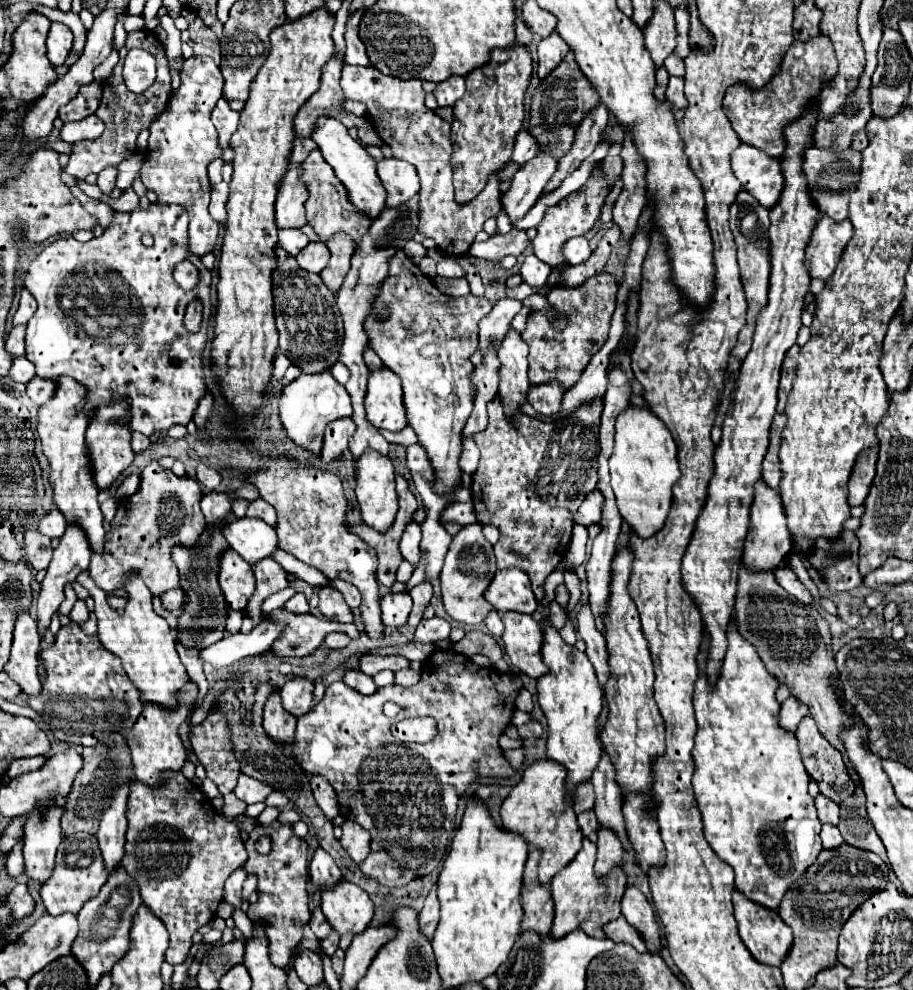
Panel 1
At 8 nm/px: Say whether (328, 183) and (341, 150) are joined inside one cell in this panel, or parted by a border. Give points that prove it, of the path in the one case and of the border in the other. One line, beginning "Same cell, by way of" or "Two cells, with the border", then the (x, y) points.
Two cells, with the border (318, 148), (323, 154), (325, 161), (333, 168), (337, 179), (341, 181), (343, 187), (347, 190), (347, 197), (350, 201)

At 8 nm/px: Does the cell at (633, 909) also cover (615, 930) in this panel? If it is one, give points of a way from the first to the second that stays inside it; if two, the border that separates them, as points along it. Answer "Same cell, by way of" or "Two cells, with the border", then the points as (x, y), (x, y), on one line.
Two cells, with the border (622, 914), (635, 927), (643, 941), (645, 941), (647, 952)

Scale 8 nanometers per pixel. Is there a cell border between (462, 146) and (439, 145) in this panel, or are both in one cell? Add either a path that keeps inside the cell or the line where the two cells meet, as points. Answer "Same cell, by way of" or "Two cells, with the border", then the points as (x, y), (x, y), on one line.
Two cells, with the border (451, 124), (450, 140), (452, 143), (452, 153), (450, 156), (450, 162), (453, 172), (452, 180), (454, 181), (454, 198), (456, 201)

